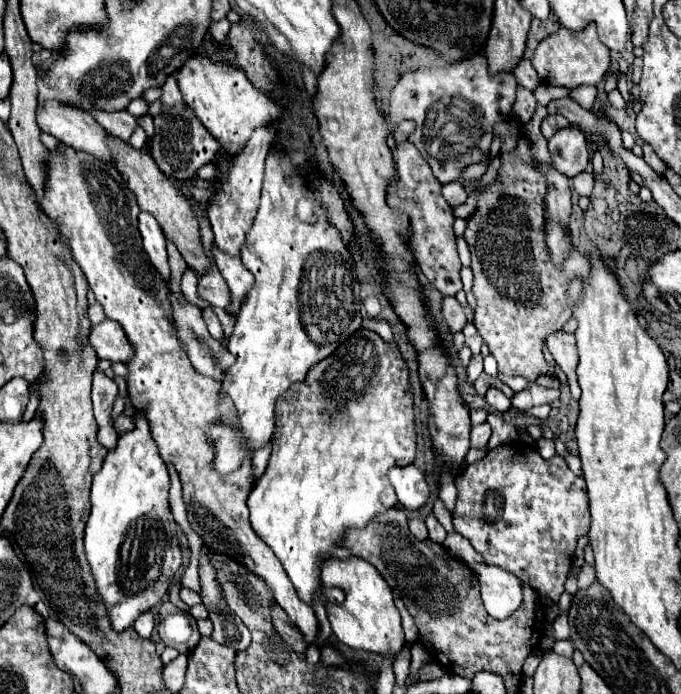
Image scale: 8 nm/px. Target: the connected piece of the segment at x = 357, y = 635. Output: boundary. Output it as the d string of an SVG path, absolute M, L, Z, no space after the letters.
M355 556L351 560L329 560L325 562L321 580L325 586L339 586L345 590L345 602L337 608L329 606L327 610L333 634L339 642L347 644L349 648L375 654L401 652L405 636L401 628L401 616L393 604L393 592L369 562Z

